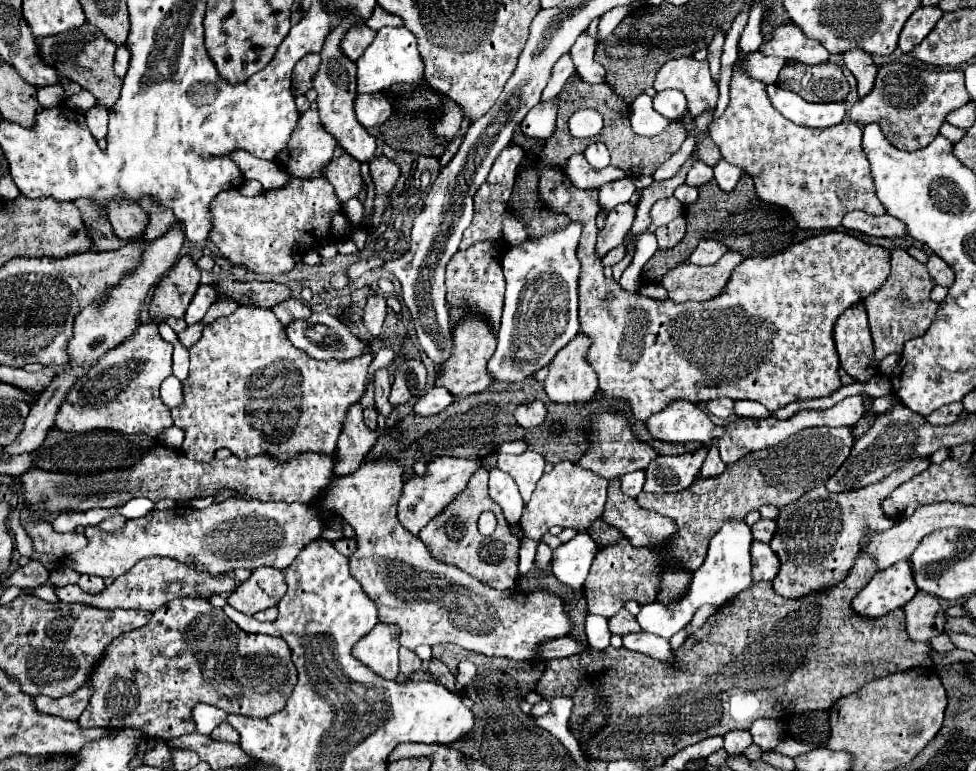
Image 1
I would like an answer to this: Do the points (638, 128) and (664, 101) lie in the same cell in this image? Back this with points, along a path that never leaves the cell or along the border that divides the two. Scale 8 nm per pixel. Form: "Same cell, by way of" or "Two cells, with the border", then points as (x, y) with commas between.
Two cells, with the border (652, 97), (653, 108), (655, 108), (655, 110), (659, 112), (661, 116), (664, 116), (666, 119), (669, 119), (672, 123)

